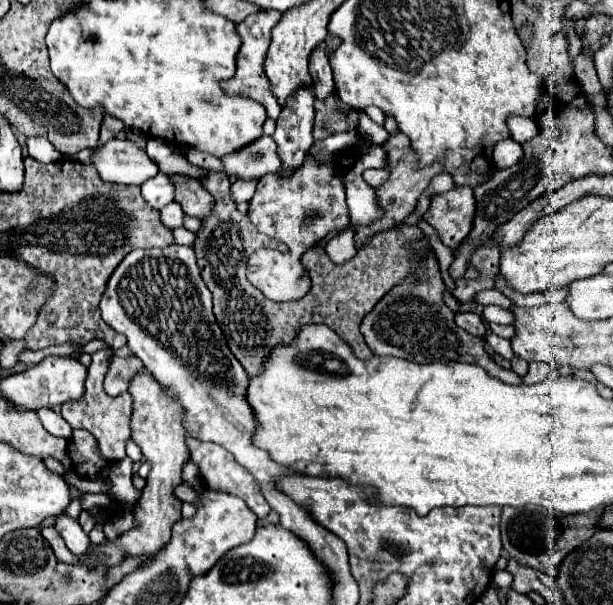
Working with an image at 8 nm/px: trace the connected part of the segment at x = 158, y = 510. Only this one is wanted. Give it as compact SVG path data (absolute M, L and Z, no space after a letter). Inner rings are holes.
M147 369L133 375L133 381L129 383L129 393L133 397L133 417L131 417L133 435L131 435L131 439L141 447L145 459L151 463L151 471L147 475L147 485L141 491L141 497L135 505L135 527L125 531L123 535L119 535L113 541L105 541L101 545L91 543L89 553L85 553L85 557L73 557L73 553L69 553L65 541L53 527L41 529L41 535L49 541L55 557L63 563L71 563L71 565L77 563L77 565L95 569L97 565L115 567L115 565L123 563L125 557L131 557L131 555L153 557L171 539L173 525L177 521L181 521L183 503L181 503L181 499L175 497L173 489L183 483L183 479L181 479L183 467L191 459L191 451L187 447L189 433L185 433L185 425L181 421L181 405L177 405L177 401L173 401L173 397L169 397L165 393L165 389L161 389L161 385L157 385L157 381L153 381L153 377L149 377Z

